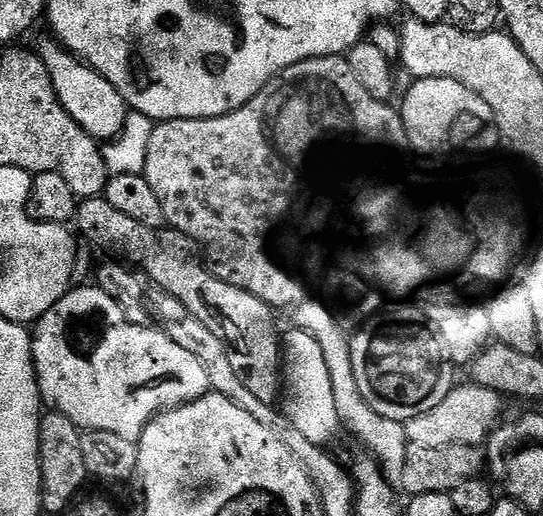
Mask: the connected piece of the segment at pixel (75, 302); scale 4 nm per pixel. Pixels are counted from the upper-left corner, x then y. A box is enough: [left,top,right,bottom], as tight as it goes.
[32,286,210,442]

